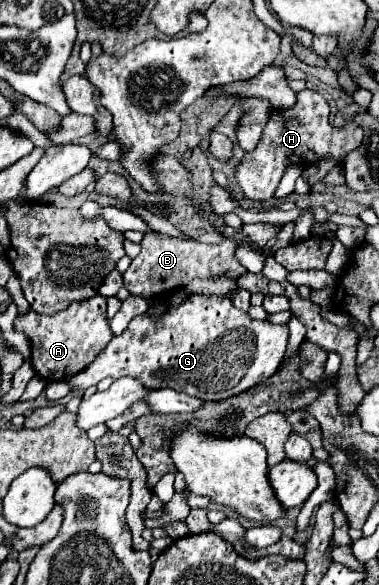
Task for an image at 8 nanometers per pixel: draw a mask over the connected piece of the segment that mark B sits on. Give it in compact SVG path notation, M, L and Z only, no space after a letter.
M145 234L141 240L141 252L131 262L127 272L123 274L123 284L131 294L141 296L157 296L163 292L173 292L183 288L193 278L209 278L217 274L231 274L231 278L238 279L247 272L234 256L235 244L227 244L227 240L219 244L201 244L195 240L177 240L167 238L163 234Z

